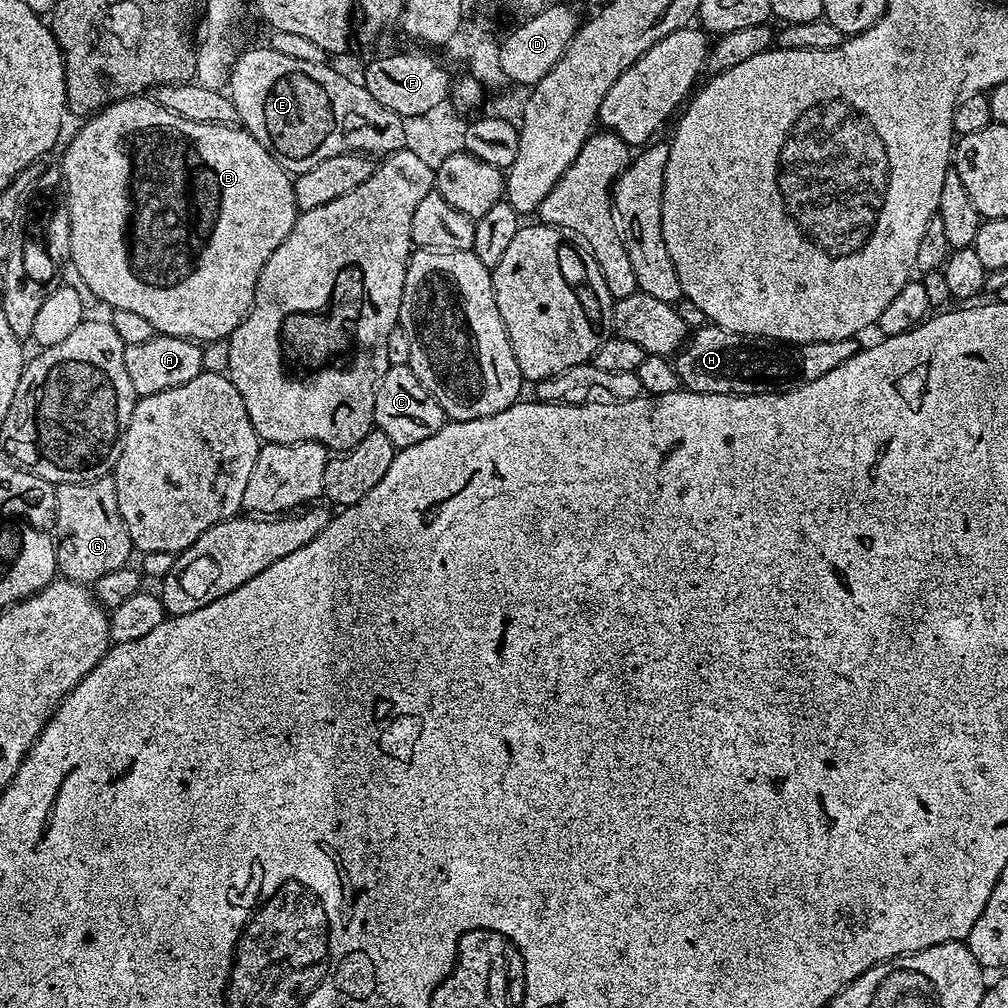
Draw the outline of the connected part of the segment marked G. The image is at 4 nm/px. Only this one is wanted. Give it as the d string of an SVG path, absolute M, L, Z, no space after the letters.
M111 475L100 476L90 482L57 484L56 526L56 571L63 579L85 586L95 585L102 574L118 570L134 556L132 539L120 517L116 482Z

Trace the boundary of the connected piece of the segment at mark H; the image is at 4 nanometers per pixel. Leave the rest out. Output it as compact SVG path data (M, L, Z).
M709 322L689 335L674 363L680 383L687 391L757 396L763 392L788 392L800 384L814 382L814 378L822 378L822 374L830 374L830 370L842 366L846 358L854 358L861 347L856 338L810 342L799 347L770 346L769 341L743 336Z

